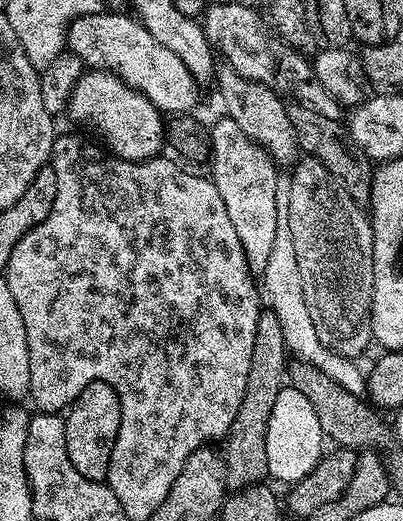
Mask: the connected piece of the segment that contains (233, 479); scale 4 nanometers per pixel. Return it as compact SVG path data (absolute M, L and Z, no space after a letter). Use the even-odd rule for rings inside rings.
M267 308L258 316L258 330L254 332L254 352L250 356L250 376L246 376L246 392L242 405L234 415L234 424L222 446L224 481L229 491L243 490L246 486L263 483L268 478L266 468L266 428L270 425L270 412L278 400L278 392L286 384L290 351L286 336L282 336L282 324L278 316ZM225 445L225 446L224 446Z

